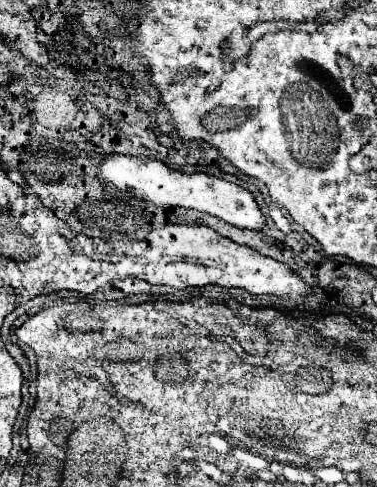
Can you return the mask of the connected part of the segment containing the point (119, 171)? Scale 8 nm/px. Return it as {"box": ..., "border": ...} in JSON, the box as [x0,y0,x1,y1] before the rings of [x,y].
{"box":[97,153,265,229],"border":[[[121,153],[113,155],[103,155],[101,157],[101,167],[97,171],[97,177],[103,181],[113,183],[121,191],[133,193],[137,199],[157,205],[157,207],[187,207],[187,209],[197,209],[203,213],[209,213],[213,217],[219,217],[235,227],[243,229],[263,229],[265,217],[261,215],[253,195],[245,191],[243,187],[223,181],[219,177],[211,177],[205,173],[181,173],[169,169],[165,163],[157,159],[147,159],[139,161],[137,157],[127,157]]]}

